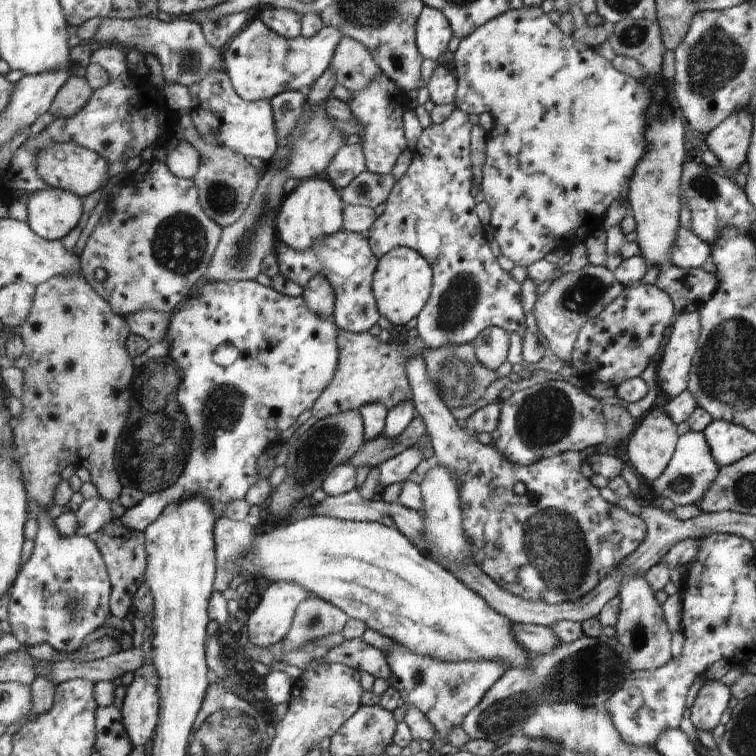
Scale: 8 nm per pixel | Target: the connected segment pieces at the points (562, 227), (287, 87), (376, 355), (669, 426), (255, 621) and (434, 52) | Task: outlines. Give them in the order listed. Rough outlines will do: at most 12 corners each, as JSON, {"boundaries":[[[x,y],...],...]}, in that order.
{"boundaries":[[[541,6],[461,38],[482,188],[526,268],[600,225],[651,86]],[[256,17],[222,50],[240,98],[312,90],[342,32],[284,38]],[[339,329],[317,420],[413,399],[412,350]],[[652,408],[628,446],[628,464],[651,484],[674,454],[675,421]],[[295,582],[271,583],[249,616],[245,639],[280,643],[309,596]],[[426,6],[416,38],[424,58],[446,52],[455,35],[441,10]]]}

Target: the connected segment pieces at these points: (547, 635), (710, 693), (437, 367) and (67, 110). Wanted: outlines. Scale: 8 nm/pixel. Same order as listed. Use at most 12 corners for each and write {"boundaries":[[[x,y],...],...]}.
{"boundaries":[[[515,623],[519,643],[532,655],[559,646],[551,627]],[[718,680],[700,688],[689,716],[712,732],[728,708],[730,690]],[[470,343],[427,352],[449,407],[484,398],[498,379]],[[75,74],[54,100],[56,119],[72,118],[90,104],[95,90]]]}

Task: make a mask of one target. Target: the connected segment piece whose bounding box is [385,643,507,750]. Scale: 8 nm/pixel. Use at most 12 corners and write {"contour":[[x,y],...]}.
{"contour":[[394,643],[389,686],[450,730],[507,671],[503,662],[442,662]]}

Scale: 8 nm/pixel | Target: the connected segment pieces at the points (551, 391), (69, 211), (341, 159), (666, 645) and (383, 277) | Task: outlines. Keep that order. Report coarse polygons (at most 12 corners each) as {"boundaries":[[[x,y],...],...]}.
{"boundaries":[[[550,380],[500,400],[491,444],[520,466],[607,436],[602,404]],[[52,186],[29,202],[30,226],[62,240],[84,218],[84,198]],[[360,143],[344,145],[324,170],[343,189],[366,170]],[[644,575],[621,582],[616,638],[633,671],[666,666],[670,631]],[[415,250],[378,258],[374,295],[396,326],[419,316],[432,268]]]}

